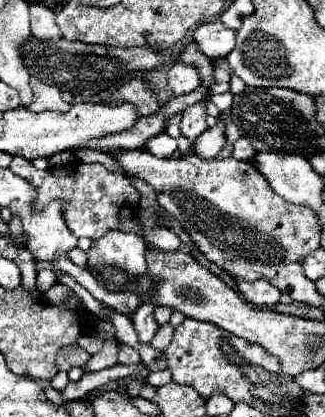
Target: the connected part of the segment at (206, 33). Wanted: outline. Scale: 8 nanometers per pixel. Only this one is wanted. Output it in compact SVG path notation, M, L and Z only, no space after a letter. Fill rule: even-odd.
M221 21L201 23L193 31L193 39L199 43L201 51L209 59L213 59L213 57L225 57L235 47L235 31L223 27Z

